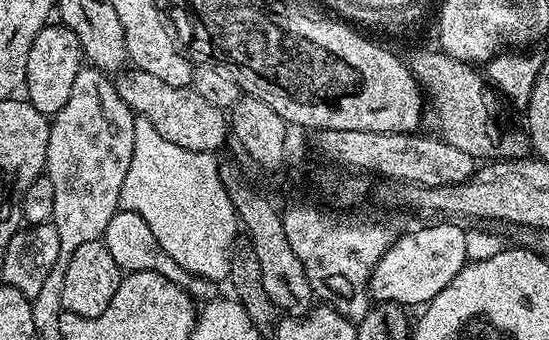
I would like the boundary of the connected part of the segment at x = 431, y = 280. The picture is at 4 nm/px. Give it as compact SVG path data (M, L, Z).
M435 224L416 232L400 235L371 270L369 287L372 297L379 302L393 302L404 306L425 306L468 263L465 252L465 231L455 224Z

